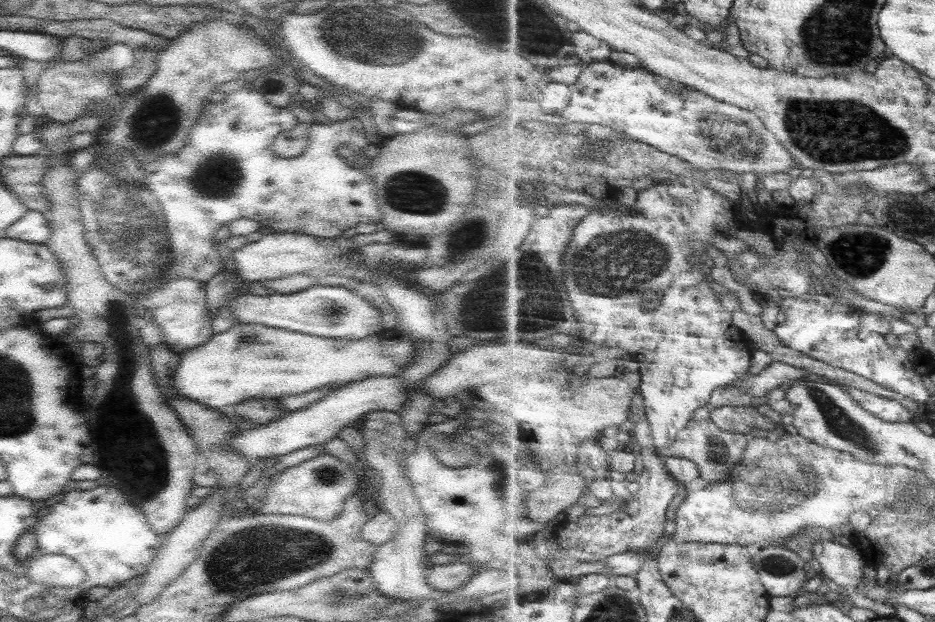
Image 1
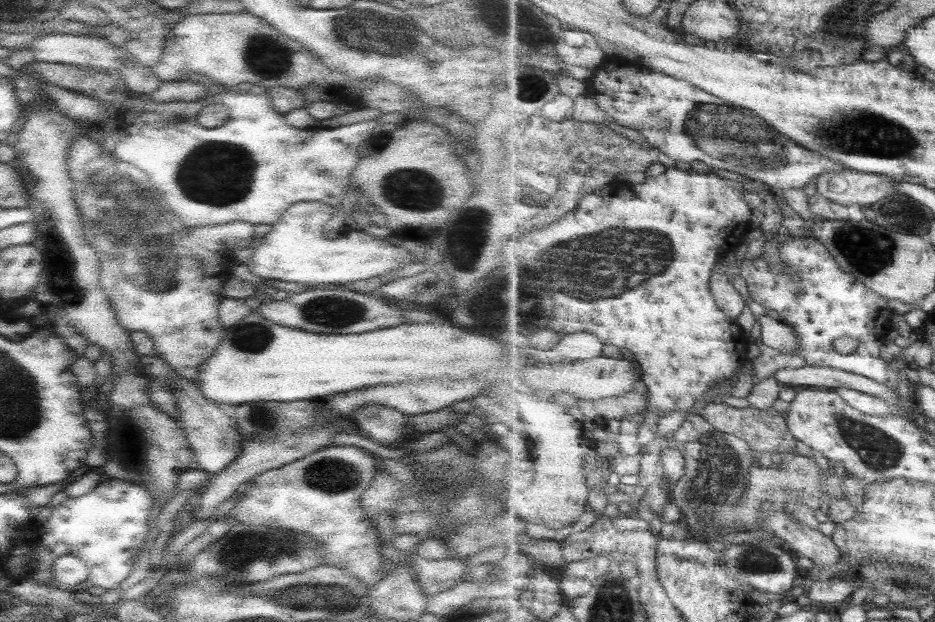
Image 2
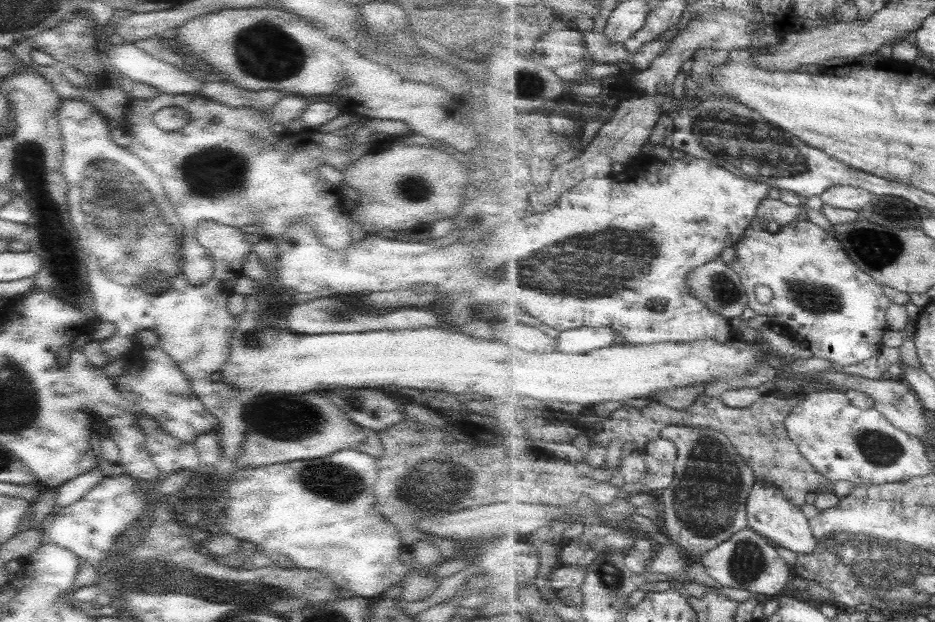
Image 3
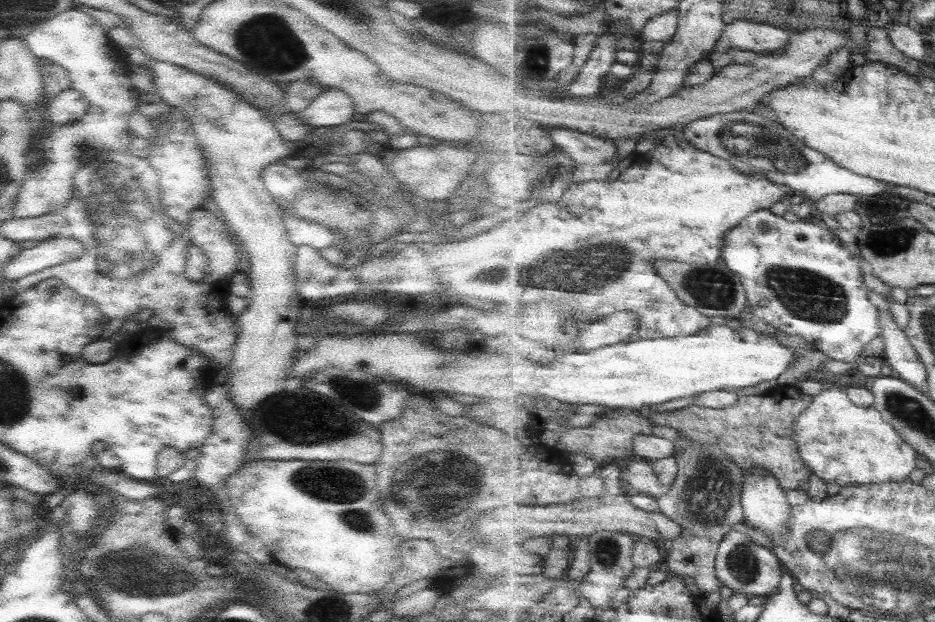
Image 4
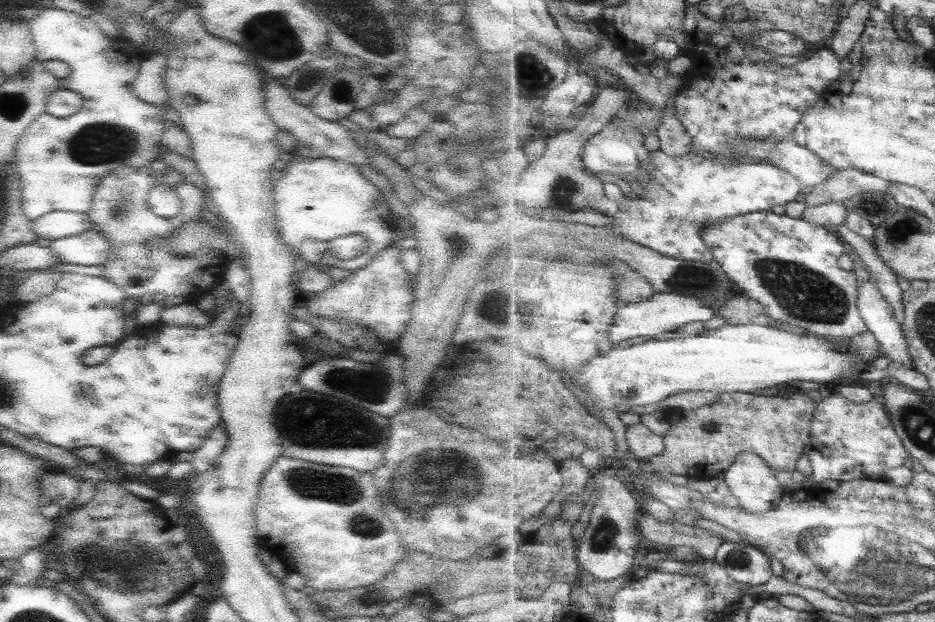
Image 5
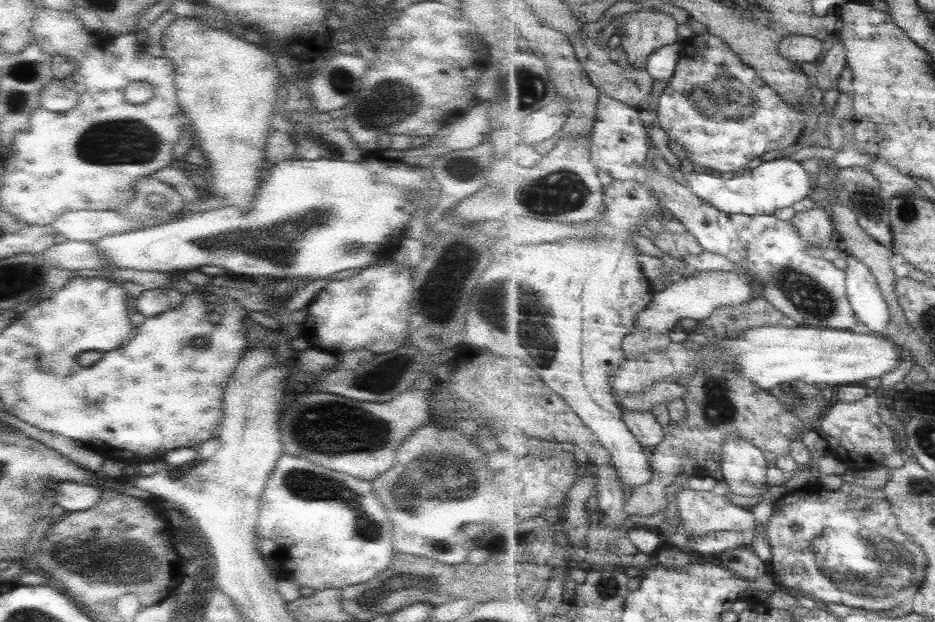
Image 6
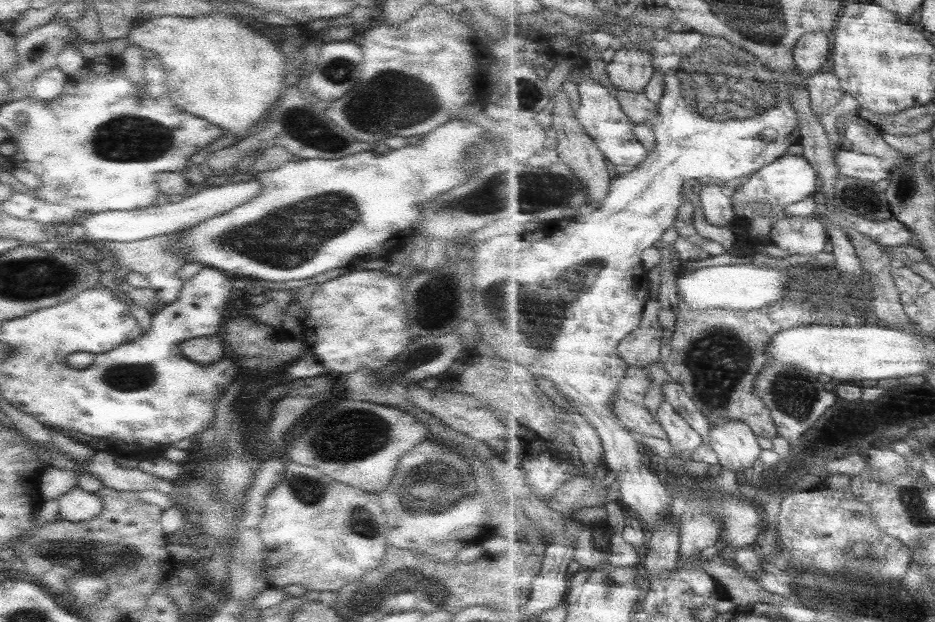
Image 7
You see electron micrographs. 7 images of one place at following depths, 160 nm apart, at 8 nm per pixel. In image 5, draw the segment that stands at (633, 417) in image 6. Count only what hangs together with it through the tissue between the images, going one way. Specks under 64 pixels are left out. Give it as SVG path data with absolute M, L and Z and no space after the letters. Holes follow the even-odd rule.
M641 422L629 425L625 438L629 452L638 459L650 460L654 456L660 455L666 447L665 437L655 434Z

